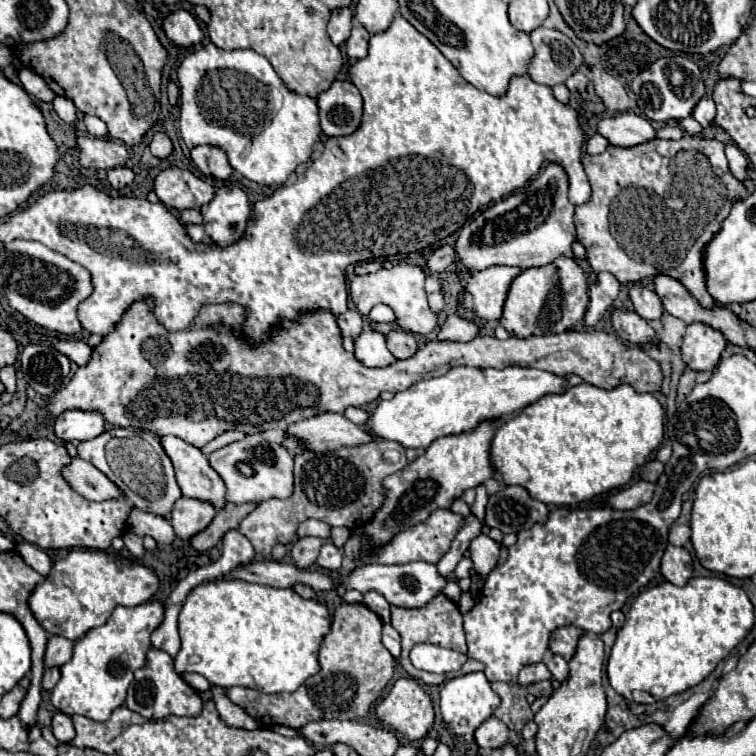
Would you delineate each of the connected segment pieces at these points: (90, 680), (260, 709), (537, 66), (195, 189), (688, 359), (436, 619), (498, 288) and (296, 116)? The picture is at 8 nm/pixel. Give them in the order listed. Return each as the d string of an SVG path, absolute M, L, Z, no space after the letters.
M152 600L134 608L116 606L106 624L92 628L74 644L70 662L60 668L60 682L52 690L52 706L68 716L80 714L96 722L106 722L110 714L124 704L126 690L134 678L134 670L146 662L150 634L164 620L164 602Z
M340 604L332 616L332 628L320 646L320 672L308 678L296 692L264 694L234 686L228 698L244 708L258 724L284 724L304 728L316 720L358 720L370 712L394 676L394 658L382 646L382 620L366 604Z
M540 26L530 32L530 40L534 46L534 56L528 64L528 76L538 84L562 84L582 64L582 54L578 46L556 28L550 30Z
M164 168L154 180L156 196L174 210L200 208L214 196L214 188L190 170Z
M690 324L682 342L682 358L690 370L708 372L716 368L724 348L726 340L720 332L704 324Z
M438 594L434 600L430 600L430 602L428 602L426 606L422 606L422 608L400 608L400 606L392 606L392 626L398 630L398 634L400 634L400 638L402 638L402 658L400 658L402 668L410 674L410 678L424 682L426 686L440 686L440 684L444 684L446 680L454 678L454 676L464 676L464 674L470 674L470 672L484 670L482 662L472 660L472 658L468 658L468 660L464 662L464 666L462 666L458 672L452 672L452 674L432 674L432 672L418 670L418 668L414 668L414 666L410 664L408 652L410 652L412 646L418 644L418 642L438 644L438 646L452 648L452 650L458 650L458 652L466 654L466 640L464 640L464 630L462 630L462 612L460 612L458 606L456 606L448 596L444 596L444 594Z
M490 266L486 270L474 272L466 280L462 306L484 322L500 320L502 304L504 304L510 280L518 272L520 272L518 268L510 268L510 266Z
M206 44L194 50L178 68L180 80L180 134L188 148L198 144L220 146L232 164L244 178L266 184L280 186L296 170L298 164L304 164L314 142L320 138L318 122L318 104L310 96L300 96L286 88L280 76L274 72L270 62L256 54L254 50L222 50L214 44Z

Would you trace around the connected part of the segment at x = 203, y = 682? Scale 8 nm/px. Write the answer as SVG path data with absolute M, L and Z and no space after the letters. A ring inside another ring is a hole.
M186 672L184 674L186 676L186 682L194 688L194 690L198 690L198 692L204 692L204 690L208 690L208 680L206 678L202 678L200 674L194 674L194 672Z

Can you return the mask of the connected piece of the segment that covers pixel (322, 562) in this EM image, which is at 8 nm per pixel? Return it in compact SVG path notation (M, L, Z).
M324 542L316 564L324 570L338 570L342 566L342 552L332 542Z

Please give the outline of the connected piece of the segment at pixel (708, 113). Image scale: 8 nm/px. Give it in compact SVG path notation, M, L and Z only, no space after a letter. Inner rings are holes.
M702 96L702 98L698 100L698 104L694 106L692 116L694 116L704 128L708 128L708 126L712 124L714 116L716 116L716 104L714 104L714 100L712 100L710 96Z

